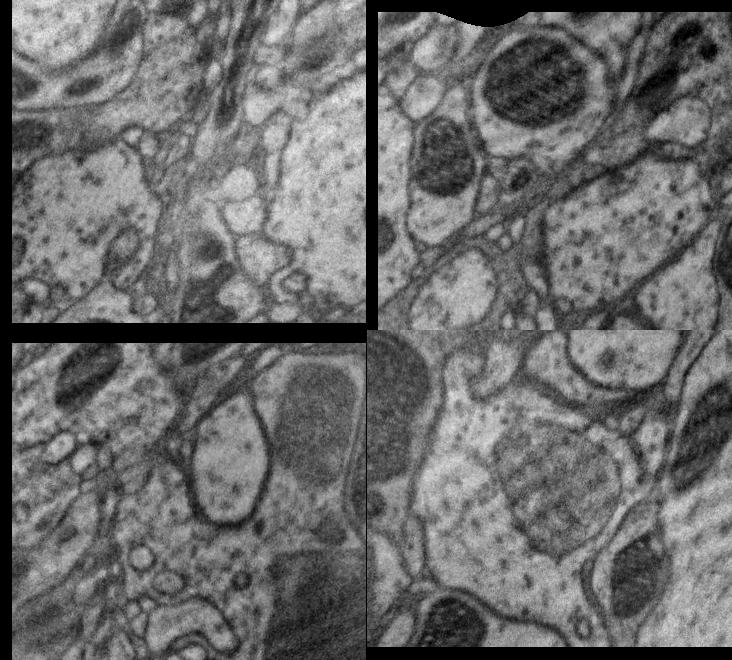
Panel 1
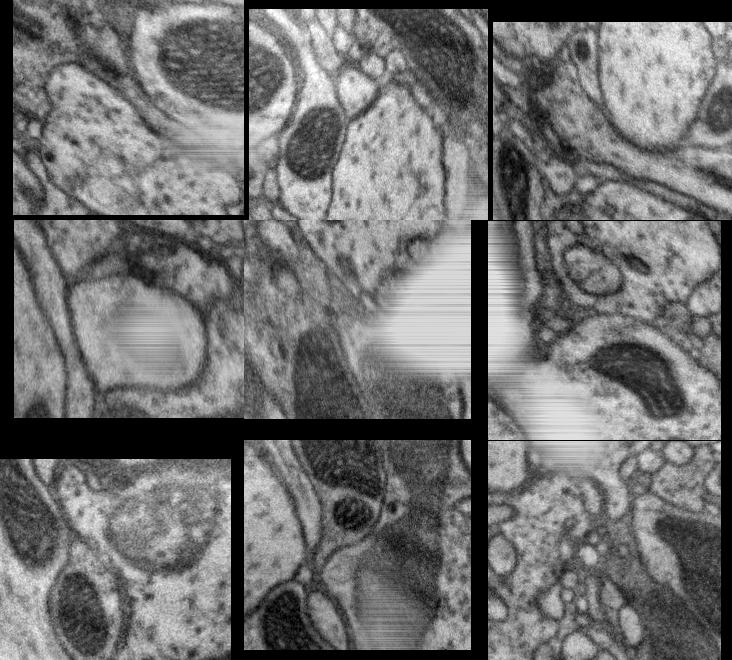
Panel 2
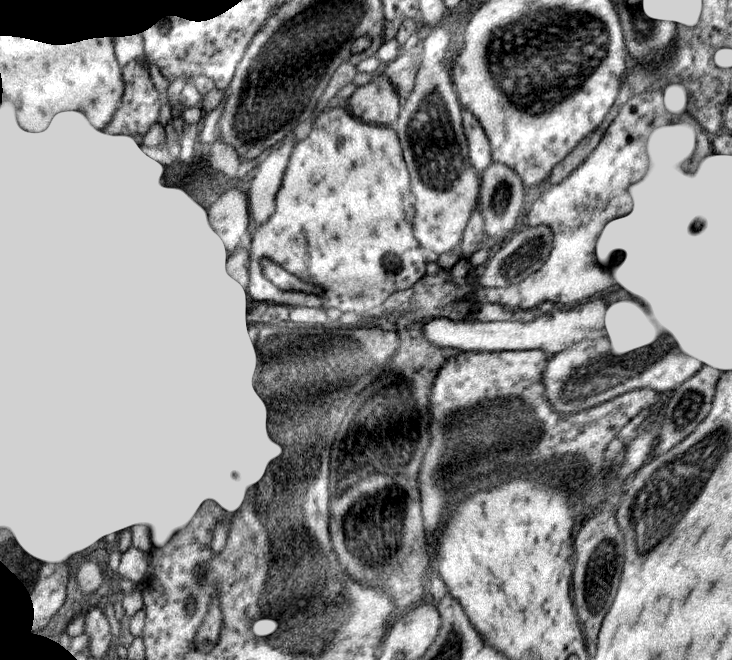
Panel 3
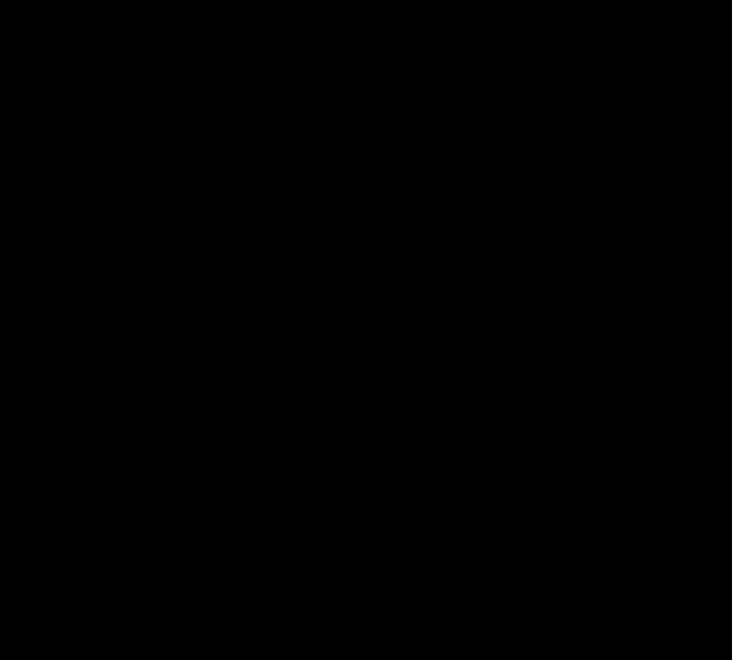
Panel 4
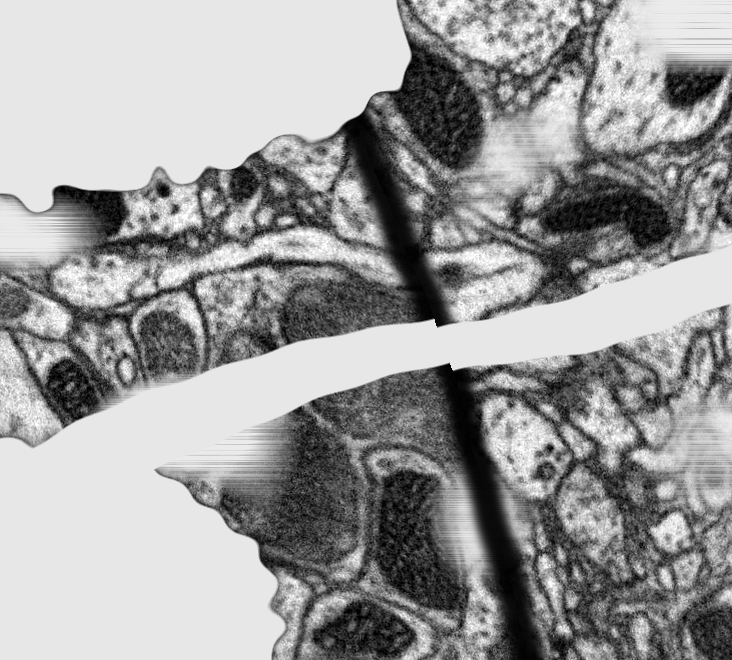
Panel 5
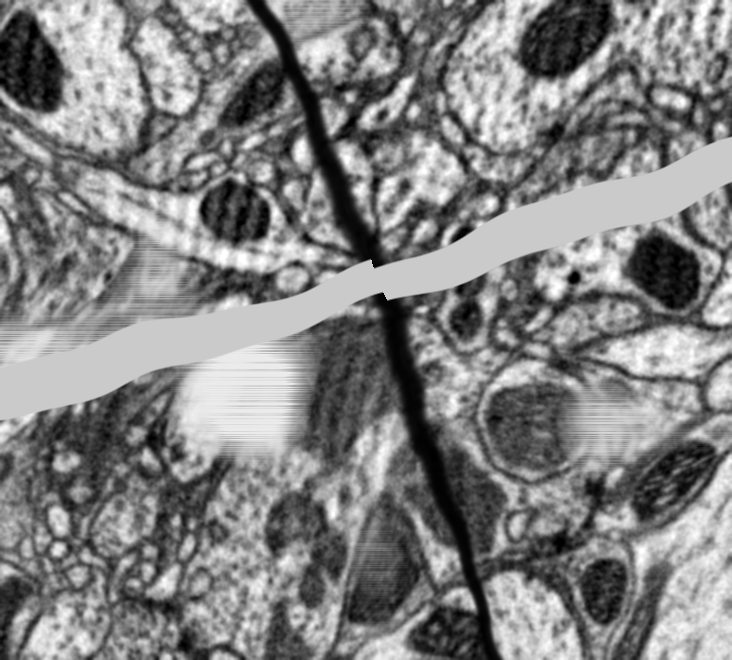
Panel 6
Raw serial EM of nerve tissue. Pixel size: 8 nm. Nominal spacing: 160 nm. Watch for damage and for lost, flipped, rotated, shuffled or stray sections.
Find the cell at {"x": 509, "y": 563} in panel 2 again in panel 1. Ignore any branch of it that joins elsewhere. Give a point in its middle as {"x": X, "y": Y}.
{"x": 166, "y": 623}

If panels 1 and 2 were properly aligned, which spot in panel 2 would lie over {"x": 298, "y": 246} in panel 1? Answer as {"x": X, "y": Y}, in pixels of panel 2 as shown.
{"x": 406, "y": 237}

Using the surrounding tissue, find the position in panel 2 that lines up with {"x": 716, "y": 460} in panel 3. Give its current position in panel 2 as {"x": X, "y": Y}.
{"x": 3, "y": 504}

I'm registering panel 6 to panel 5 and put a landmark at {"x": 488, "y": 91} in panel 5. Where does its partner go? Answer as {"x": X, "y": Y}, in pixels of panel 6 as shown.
{"x": 239, "y": 53}

